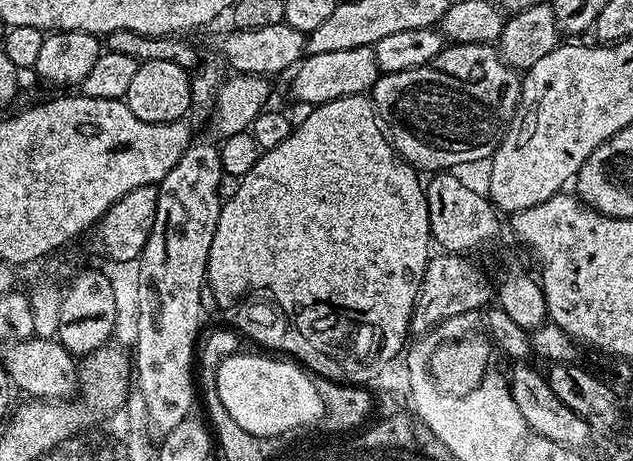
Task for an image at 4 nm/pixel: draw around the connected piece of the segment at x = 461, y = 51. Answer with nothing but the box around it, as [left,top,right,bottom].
[370,42,521,172]

